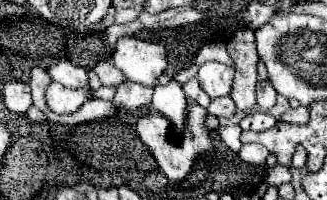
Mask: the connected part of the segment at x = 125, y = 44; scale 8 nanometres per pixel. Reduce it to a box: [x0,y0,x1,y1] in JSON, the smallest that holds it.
[111,35,167,85]

